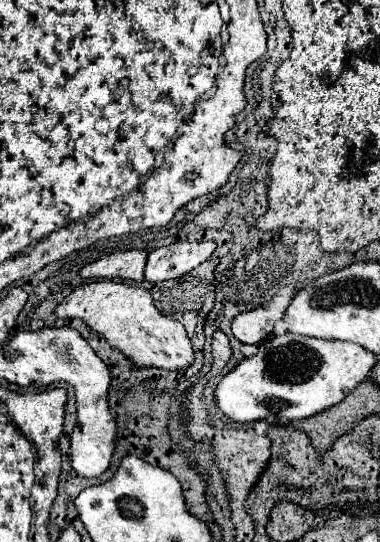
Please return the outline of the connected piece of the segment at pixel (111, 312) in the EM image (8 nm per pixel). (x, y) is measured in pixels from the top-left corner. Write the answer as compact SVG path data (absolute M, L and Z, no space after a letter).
M113 280L81 284L55 308L55 316L63 320L81 318L91 330L99 332L107 344L111 344L139 368L179 370L193 362L191 340L187 338L183 324L163 316L155 308L151 292L139 286L129 286L125 282Z

